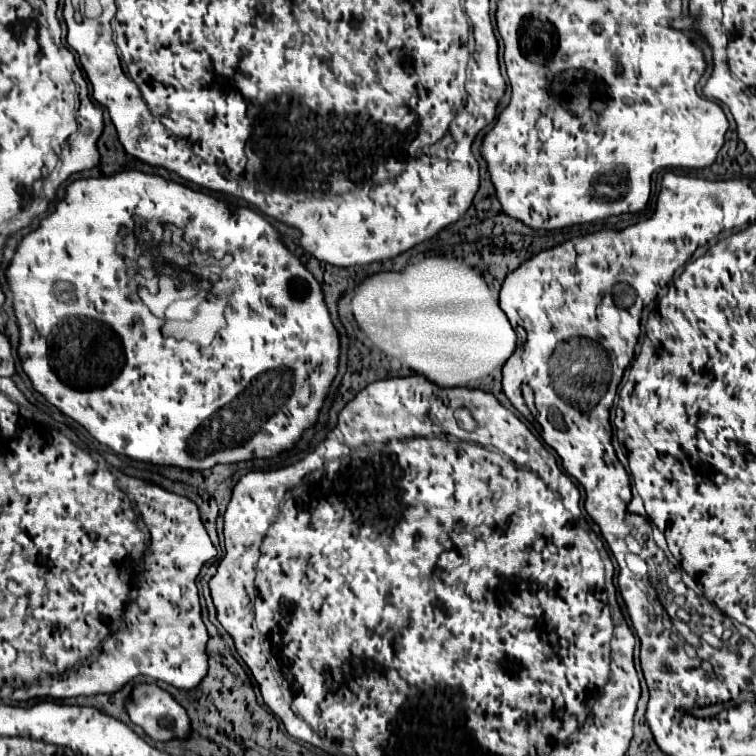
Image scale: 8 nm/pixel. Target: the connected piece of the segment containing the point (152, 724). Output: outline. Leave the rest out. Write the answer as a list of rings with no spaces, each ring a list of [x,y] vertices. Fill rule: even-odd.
[[[137,682],[125,704],[133,724],[141,726],[153,740],[165,742],[189,734],[189,718],[175,698],[153,682]]]

